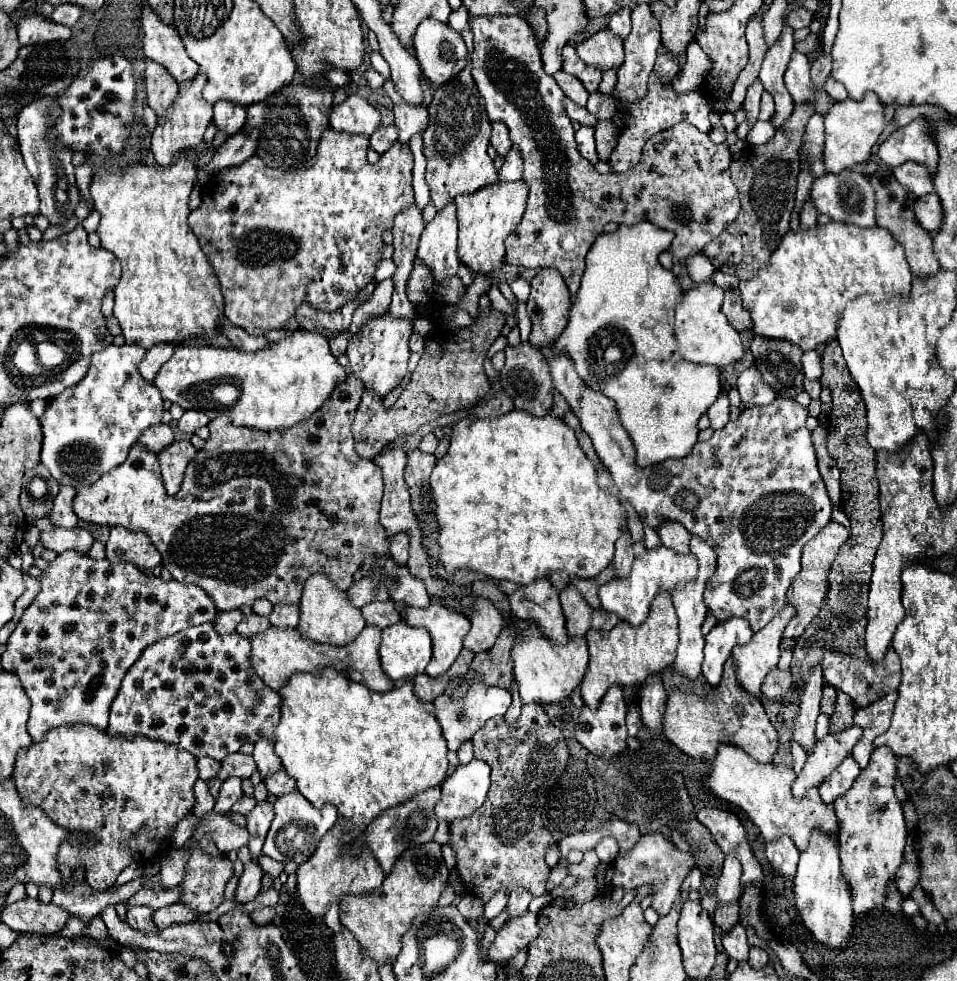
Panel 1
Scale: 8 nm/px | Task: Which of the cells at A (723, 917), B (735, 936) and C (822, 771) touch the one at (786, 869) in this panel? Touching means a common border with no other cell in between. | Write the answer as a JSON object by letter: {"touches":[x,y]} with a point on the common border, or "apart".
{"A":"apart","B":"apart","C":"apart"}

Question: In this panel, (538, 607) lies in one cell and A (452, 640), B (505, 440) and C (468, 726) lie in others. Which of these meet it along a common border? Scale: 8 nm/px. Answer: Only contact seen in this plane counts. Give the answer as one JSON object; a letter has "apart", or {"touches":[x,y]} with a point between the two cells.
{"A":"apart","B":{"touches":[534,581]},"C":"apart"}

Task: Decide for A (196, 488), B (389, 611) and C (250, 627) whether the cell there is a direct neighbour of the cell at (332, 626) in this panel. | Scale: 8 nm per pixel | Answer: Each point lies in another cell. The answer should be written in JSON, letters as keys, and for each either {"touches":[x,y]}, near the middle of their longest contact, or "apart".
{"A":{"touches":[325,577]},"B":{"touches":[363,616]},"C":"apart"}

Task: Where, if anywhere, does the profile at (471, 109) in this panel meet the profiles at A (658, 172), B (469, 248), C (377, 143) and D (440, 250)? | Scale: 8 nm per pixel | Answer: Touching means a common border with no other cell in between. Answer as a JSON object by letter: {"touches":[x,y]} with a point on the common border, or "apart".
{"A":{"touches":[479,92]},"B":{"touches":[475,190]},"C":"apart","D":{"touches":[445,206]}}

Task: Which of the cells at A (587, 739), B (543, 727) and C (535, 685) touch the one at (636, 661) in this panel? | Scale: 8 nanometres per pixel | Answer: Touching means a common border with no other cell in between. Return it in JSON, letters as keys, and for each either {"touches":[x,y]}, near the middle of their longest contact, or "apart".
{"A":{"touches":[602,698]},"B":"apart","C":{"touches":[588,661]}}

